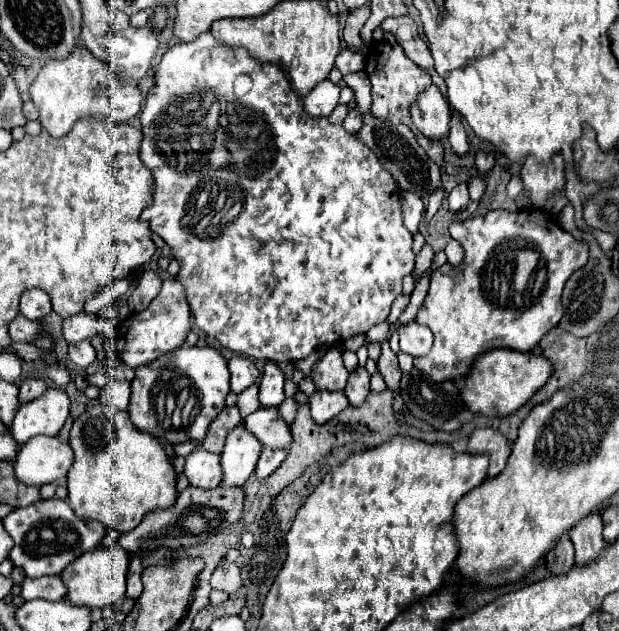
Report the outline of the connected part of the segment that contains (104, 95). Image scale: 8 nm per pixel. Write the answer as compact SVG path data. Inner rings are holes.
M77 44L67 58L47 60L31 86L31 100L39 108L41 126L53 136L69 134L73 124L85 116L101 114L111 122L127 122L141 110L141 86L125 82L107 62L97 60L87 48Z

